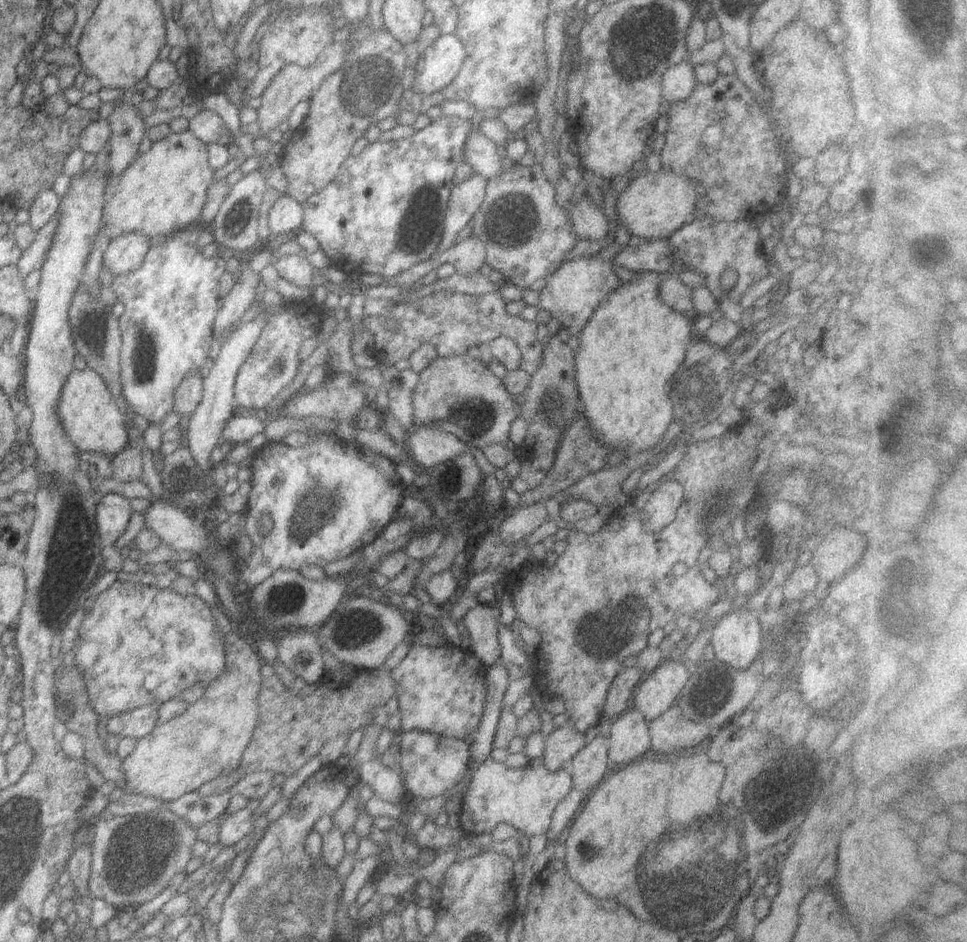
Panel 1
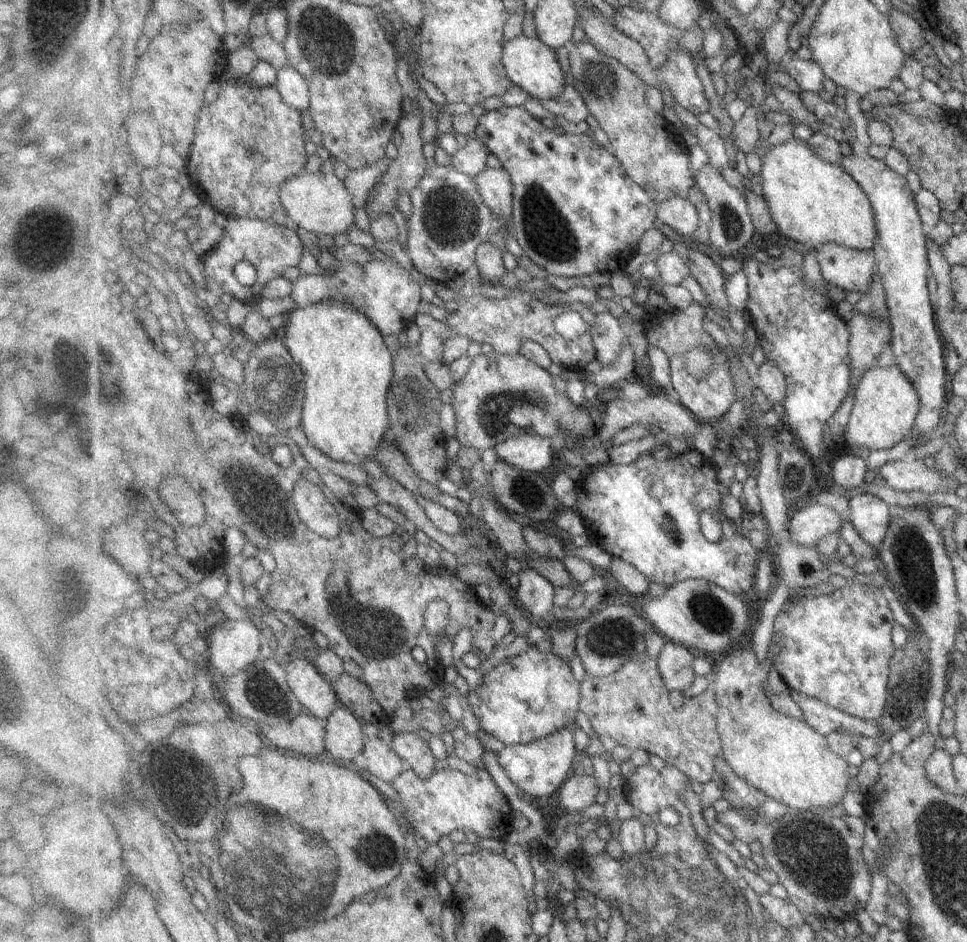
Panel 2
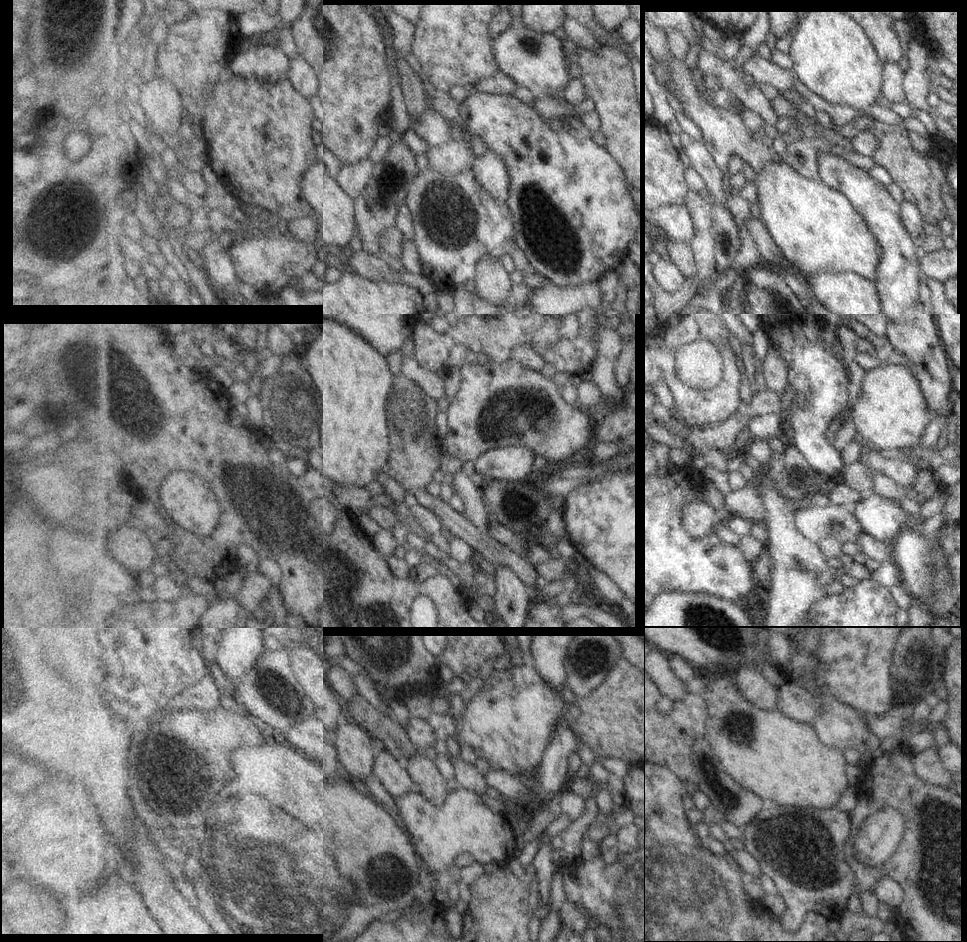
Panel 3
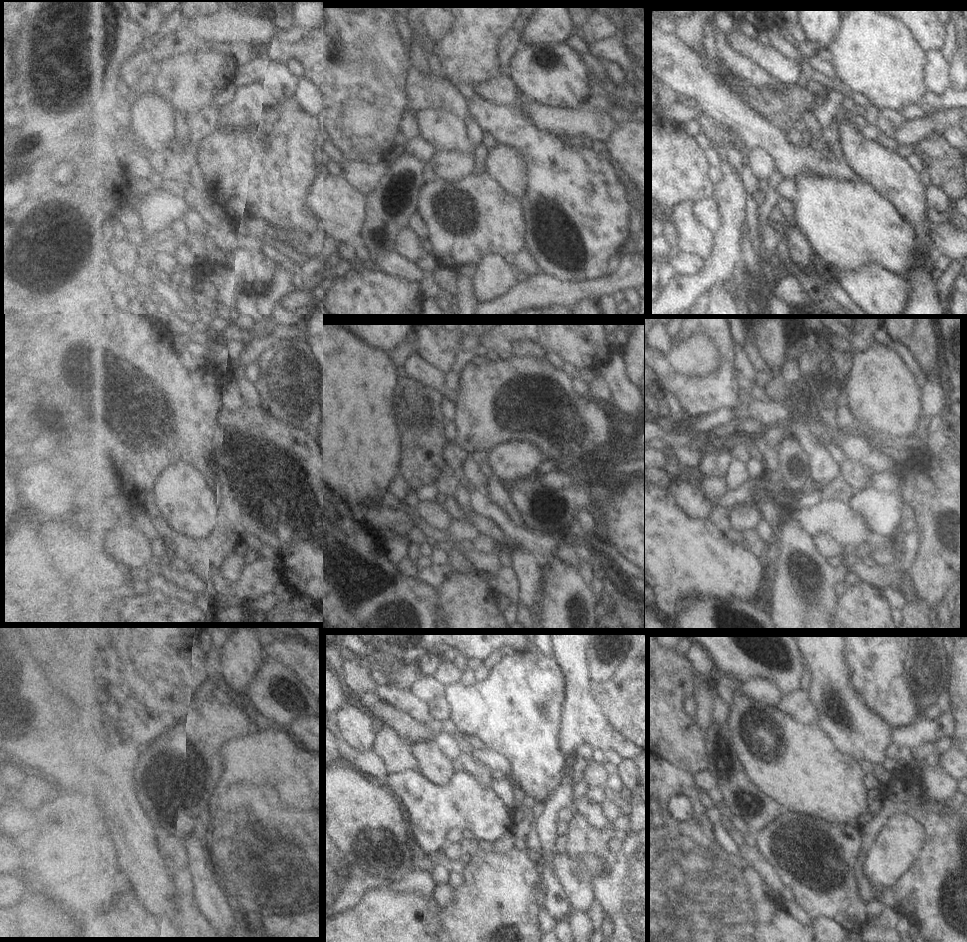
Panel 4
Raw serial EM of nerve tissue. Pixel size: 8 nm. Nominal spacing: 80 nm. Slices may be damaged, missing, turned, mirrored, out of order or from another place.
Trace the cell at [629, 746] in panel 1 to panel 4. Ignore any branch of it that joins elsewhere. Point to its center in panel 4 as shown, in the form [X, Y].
[357, 728]

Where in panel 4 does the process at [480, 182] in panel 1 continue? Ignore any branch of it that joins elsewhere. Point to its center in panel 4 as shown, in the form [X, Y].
[504, 163]

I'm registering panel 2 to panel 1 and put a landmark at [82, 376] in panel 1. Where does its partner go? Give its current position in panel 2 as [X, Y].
[881, 379]

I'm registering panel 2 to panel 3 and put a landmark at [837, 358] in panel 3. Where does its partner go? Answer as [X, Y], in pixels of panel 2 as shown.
[836, 353]

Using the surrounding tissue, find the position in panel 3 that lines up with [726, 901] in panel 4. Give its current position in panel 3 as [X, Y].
[709, 900]

